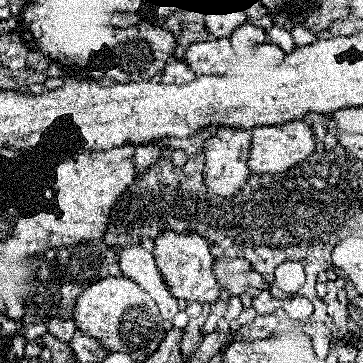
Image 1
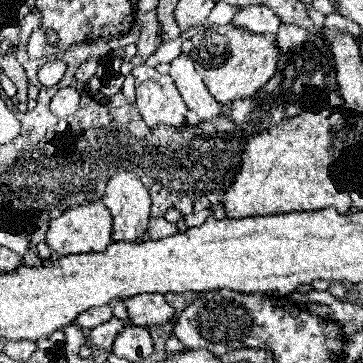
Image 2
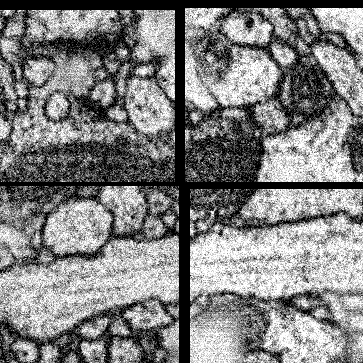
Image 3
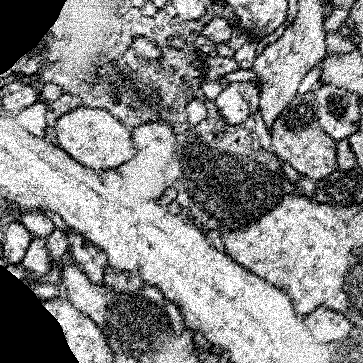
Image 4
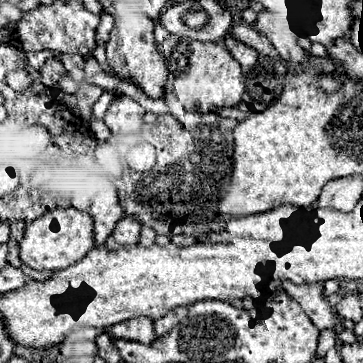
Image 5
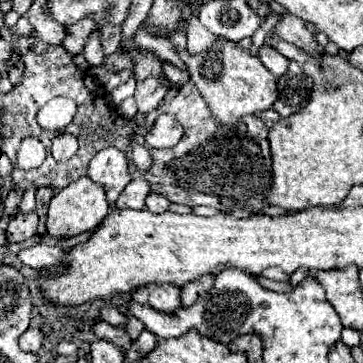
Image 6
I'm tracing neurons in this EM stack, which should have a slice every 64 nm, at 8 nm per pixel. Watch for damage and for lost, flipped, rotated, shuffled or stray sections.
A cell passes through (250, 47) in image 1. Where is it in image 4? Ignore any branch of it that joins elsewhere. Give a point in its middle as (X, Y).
(16, 245)

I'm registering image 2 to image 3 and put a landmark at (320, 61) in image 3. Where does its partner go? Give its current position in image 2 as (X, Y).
(324, 44)

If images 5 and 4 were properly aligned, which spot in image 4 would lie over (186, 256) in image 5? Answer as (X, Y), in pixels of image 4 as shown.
(181, 237)

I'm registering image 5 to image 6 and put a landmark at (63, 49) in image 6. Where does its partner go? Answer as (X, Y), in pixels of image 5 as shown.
(36, 75)

